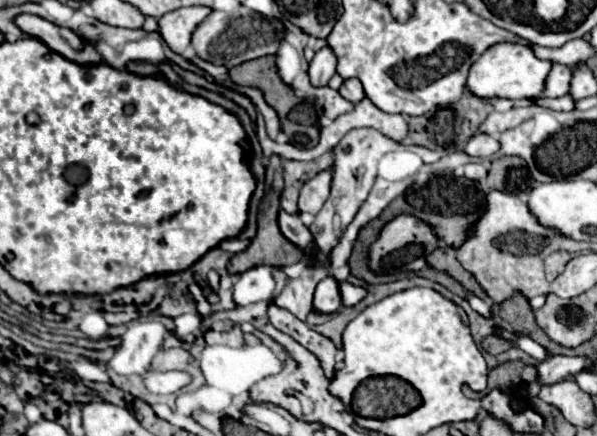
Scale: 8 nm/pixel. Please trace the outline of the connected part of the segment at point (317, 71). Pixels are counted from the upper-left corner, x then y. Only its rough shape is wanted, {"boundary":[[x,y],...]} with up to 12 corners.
{"boundary":[[329,45],[309,63],[313,85],[327,85],[337,73],[337,57]]}

